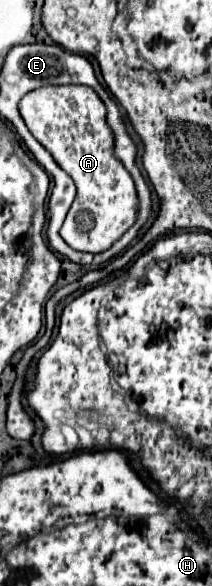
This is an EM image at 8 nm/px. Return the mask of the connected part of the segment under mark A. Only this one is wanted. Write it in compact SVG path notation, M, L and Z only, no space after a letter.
M43 86L29 92L21 100L19 112L27 128L33 132L33 136L51 152L55 162L73 178L77 186L77 198L65 218L65 224L61 228L61 238L65 238L65 242L79 252L91 252L91 254L105 252L137 220L135 182L129 176L127 168L121 164L121 160L115 160L115 154L113 154L115 138L113 138L113 130L109 130L109 124L105 120L105 114L107 114L105 104L97 96L97 92L89 86Z

